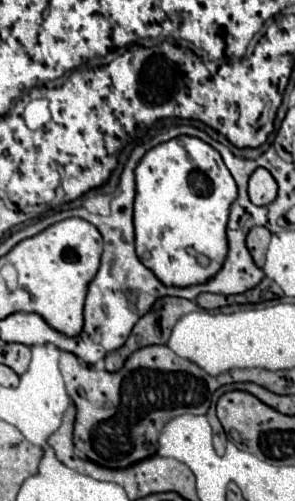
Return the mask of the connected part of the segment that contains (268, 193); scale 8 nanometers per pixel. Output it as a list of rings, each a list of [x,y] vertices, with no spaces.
[[[259,167],[249,179],[249,199],[255,205],[263,207],[263,205],[273,203],[275,197],[277,197],[277,183],[273,175],[267,169]]]

